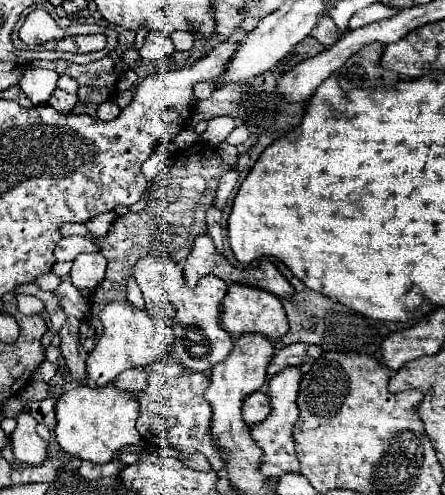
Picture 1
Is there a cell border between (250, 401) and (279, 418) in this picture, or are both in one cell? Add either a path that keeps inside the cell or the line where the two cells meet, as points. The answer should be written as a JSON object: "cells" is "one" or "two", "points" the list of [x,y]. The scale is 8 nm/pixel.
{"cells":"two","points":[[250,427],[252,425],[264,422],[267,419],[267,416],[271,413],[270,398],[267,394]]}

